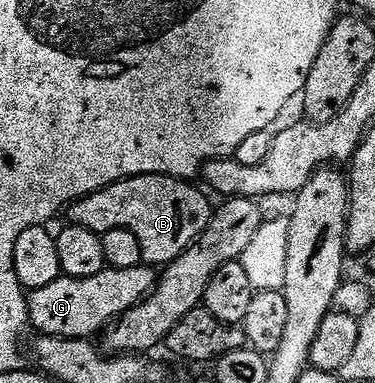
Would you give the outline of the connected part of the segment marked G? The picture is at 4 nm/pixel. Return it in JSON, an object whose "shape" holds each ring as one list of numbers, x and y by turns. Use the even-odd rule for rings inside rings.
{"shape":[[141,265,134,269,114,271,106,269,94,277,69,279,61,277,50,285,28,295,28,321,31,330,53,339,87,339,99,336,121,315,143,303,152,294,158,275,151,266]]}

